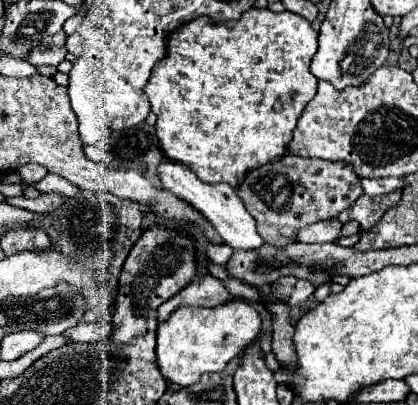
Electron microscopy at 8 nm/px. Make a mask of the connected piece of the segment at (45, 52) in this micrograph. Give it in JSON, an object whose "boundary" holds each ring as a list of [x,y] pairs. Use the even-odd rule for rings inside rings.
{"boundary":[[[63,31],[43,39],[37,47],[33,47],[29,51],[27,61],[31,65],[35,65],[35,67],[39,67],[39,65],[53,65],[53,67],[57,67],[65,59],[65,55],[67,55],[65,39],[67,39],[67,35]]]}

